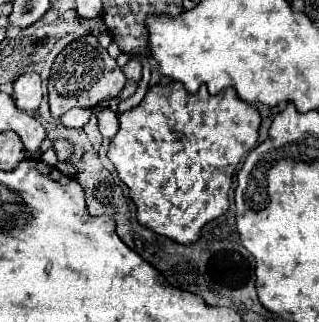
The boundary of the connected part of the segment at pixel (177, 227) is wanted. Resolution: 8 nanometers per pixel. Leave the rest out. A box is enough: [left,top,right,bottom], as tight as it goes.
[108,81,260,245]

